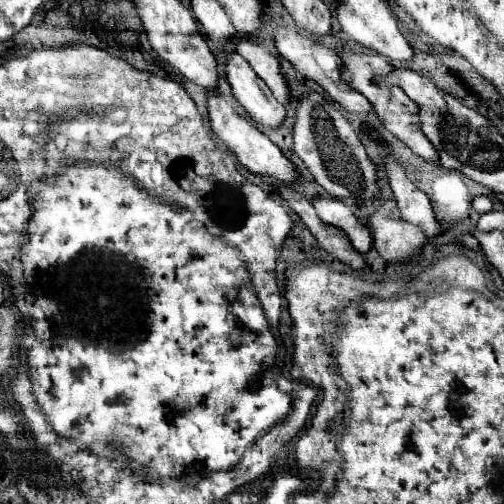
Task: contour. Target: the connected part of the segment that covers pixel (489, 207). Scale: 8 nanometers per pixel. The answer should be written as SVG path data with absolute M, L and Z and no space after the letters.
M479 195L479 197L473 199L473 209L475 209L479 215L493 211L493 207L495 207L495 203L493 203L493 199L491 199L489 195Z

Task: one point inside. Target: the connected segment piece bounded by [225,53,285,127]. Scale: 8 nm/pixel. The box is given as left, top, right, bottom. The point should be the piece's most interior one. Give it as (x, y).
(249, 90)

